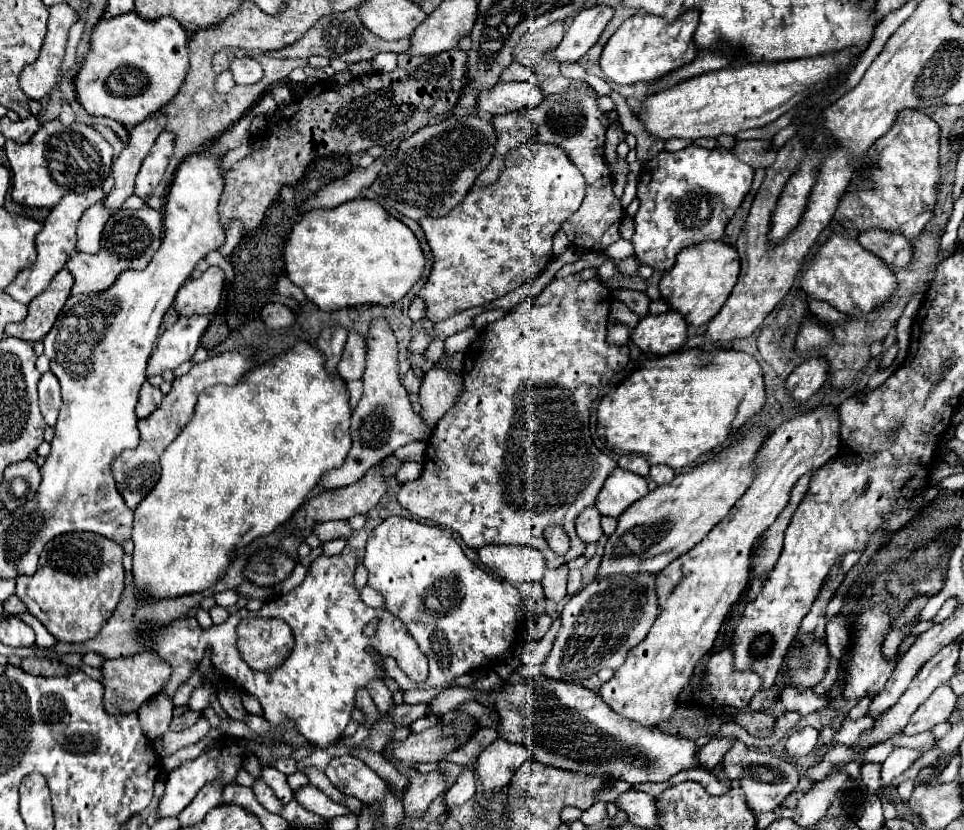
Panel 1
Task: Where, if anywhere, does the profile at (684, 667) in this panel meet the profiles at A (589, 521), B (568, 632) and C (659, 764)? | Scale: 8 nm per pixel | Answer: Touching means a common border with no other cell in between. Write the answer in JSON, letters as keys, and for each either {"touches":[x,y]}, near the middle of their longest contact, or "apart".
{"A":"apart","B":{"touches":[650,627]},"C":{"touches":[622,715]}}

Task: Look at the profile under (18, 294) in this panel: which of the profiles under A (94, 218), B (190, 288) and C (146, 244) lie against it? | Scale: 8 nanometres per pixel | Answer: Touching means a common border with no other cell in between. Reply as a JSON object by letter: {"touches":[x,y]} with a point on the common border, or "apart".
{"A":{"touches":[80,219]},"B":"apart","C":{"touches":[68,259]}}

